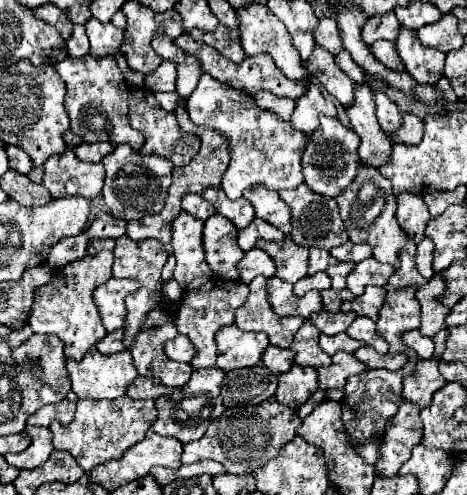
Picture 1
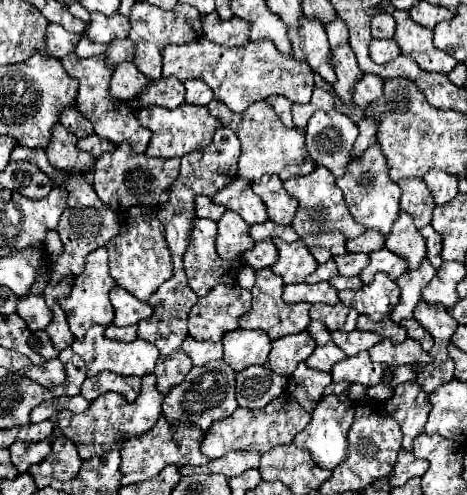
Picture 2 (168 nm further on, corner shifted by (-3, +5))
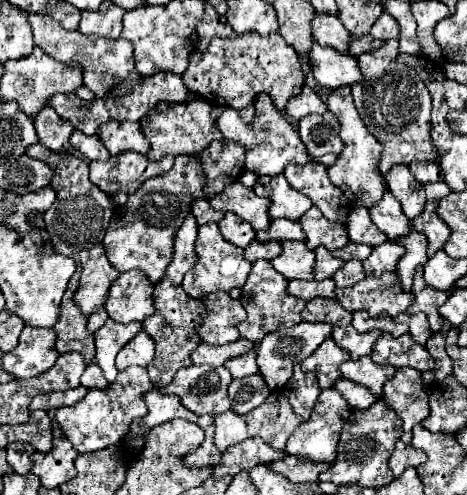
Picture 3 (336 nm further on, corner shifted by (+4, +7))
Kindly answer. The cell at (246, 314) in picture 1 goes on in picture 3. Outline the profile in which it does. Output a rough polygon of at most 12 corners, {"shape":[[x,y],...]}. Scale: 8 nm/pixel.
{"shape":[[268,260],[252,264],[240,302],[242,338],[302,322],[304,300]]}

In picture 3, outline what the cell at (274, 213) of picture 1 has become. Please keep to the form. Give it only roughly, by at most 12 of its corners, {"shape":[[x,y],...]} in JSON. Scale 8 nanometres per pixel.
{"shape":[[260,176],[254,192],[272,200],[270,216],[300,220],[312,202],[284,178]]}

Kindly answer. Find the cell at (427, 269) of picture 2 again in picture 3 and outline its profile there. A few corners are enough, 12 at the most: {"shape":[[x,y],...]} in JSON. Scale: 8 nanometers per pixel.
{"shape":[[410,222],[410,234],[396,240],[406,248],[398,262],[398,276],[408,290],[414,268],[426,264],[422,232]]}

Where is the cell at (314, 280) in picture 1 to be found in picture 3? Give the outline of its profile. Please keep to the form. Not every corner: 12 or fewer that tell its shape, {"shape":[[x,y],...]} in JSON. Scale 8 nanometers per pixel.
{"shape":[[316,248],[316,280],[332,278],[344,264]]}

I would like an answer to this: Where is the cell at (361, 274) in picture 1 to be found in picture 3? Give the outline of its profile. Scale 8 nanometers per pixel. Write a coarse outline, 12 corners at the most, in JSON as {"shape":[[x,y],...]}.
{"shape":[[398,242],[376,246],[364,260],[370,276],[394,270],[404,254]]}

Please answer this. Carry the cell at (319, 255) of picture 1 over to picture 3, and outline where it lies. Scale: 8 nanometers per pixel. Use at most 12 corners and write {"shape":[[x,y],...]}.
{"shape":[[312,206],[300,218],[306,246],[338,250],[350,242],[344,224],[332,224]]}

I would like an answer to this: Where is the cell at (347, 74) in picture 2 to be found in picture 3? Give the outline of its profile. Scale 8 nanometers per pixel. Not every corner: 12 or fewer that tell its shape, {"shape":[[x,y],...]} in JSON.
{"shape":[[314,14],[312,34],[322,46],[348,52],[350,32],[334,14]]}

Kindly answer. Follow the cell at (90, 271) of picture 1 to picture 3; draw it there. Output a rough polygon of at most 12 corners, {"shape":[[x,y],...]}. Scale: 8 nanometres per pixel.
{"shape":[[104,246],[82,250],[74,300],[90,316],[106,302],[118,272]]}

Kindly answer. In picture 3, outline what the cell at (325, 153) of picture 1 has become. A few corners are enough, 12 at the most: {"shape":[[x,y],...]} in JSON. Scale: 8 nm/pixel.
{"shape":[[332,112],[304,116],[298,132],[312,158],[344,148]]}

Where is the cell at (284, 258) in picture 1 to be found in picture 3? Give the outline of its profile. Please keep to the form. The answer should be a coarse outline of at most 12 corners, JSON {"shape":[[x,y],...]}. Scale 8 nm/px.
{"shape":[[282,242],[272,266],[286,280],[314,280],[314,252]]}

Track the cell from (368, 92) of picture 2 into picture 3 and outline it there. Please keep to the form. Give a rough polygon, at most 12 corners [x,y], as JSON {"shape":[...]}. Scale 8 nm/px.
{"shape":[[312,40],[310,64],[324,88],[352,86],[360,68],[350,54]]}

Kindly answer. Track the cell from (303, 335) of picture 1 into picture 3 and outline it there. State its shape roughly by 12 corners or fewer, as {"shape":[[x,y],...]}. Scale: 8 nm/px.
{"shape":[[332,338],[302,362],[322,390],[342,378],[340,364],[350,360]]}

